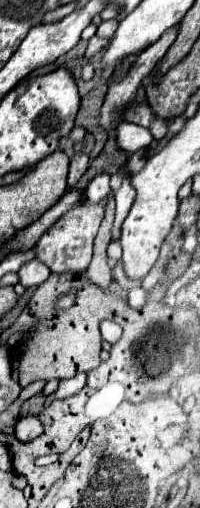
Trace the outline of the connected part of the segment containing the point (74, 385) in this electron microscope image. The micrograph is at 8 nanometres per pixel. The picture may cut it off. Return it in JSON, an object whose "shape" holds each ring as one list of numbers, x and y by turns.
{"shape":[[79,373,79,375,71,377,71,379,63,379,63,381,59,383,59,389,55,391,55,397,57,397,57,399,65,399,65,397,69,397,69,395,79,393,79,391,85,387,85,381,87,381,87,375,85,375,85,373]]}

